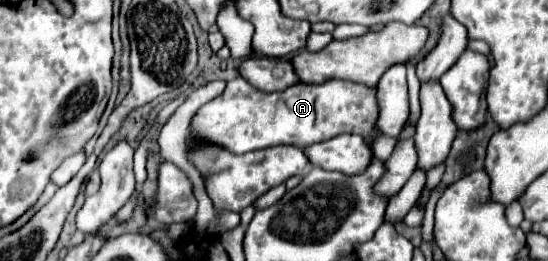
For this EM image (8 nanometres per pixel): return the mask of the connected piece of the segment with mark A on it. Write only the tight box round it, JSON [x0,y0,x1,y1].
[191,78,383,154]

